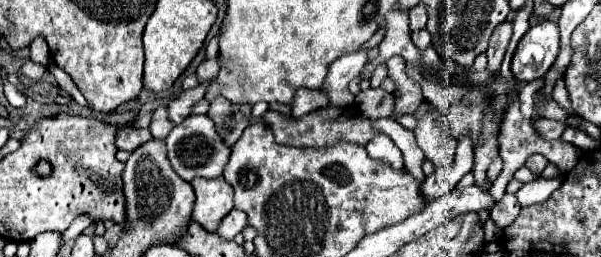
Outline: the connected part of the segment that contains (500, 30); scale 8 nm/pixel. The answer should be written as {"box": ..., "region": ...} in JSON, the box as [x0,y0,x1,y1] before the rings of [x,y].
{"box":[487,21,513,73],"region":[[[503,21],[503,25],[497,25],[495,27],[495,33],[491,35],[491,41],[489,41],[489,49],[487,49],[487,59],[489,59],[489,69],[495,73],[499,71],[499,65],[503,61],[503,55],[505,55],[505,49],[509,45],[509,39],[511,39],[511,31],[513,31],[513,25],[509,21]]]}

